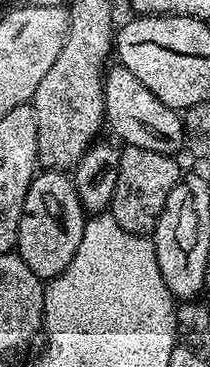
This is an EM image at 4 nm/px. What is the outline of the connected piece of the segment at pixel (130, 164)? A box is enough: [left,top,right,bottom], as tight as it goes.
[110,146,182,237]

